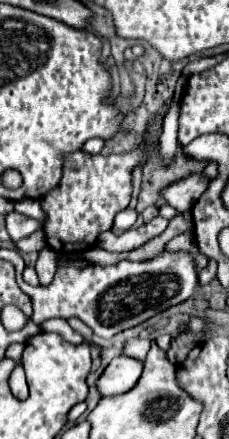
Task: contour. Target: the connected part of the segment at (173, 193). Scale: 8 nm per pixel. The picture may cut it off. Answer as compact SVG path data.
M198 172L168 184L160 194L178 212L184 212L196 204L196 200L206 192L208 184L210 184L210 178L204 172Z

